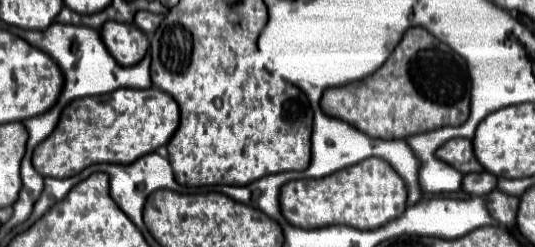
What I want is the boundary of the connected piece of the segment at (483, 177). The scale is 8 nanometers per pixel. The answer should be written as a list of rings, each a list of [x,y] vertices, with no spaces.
[[[487,171],[469,173],[469,175],[463,175],[461,189],[469,195],[487,195],[495,189],[495,183],[497,183],[497,179],[491,177]]]

